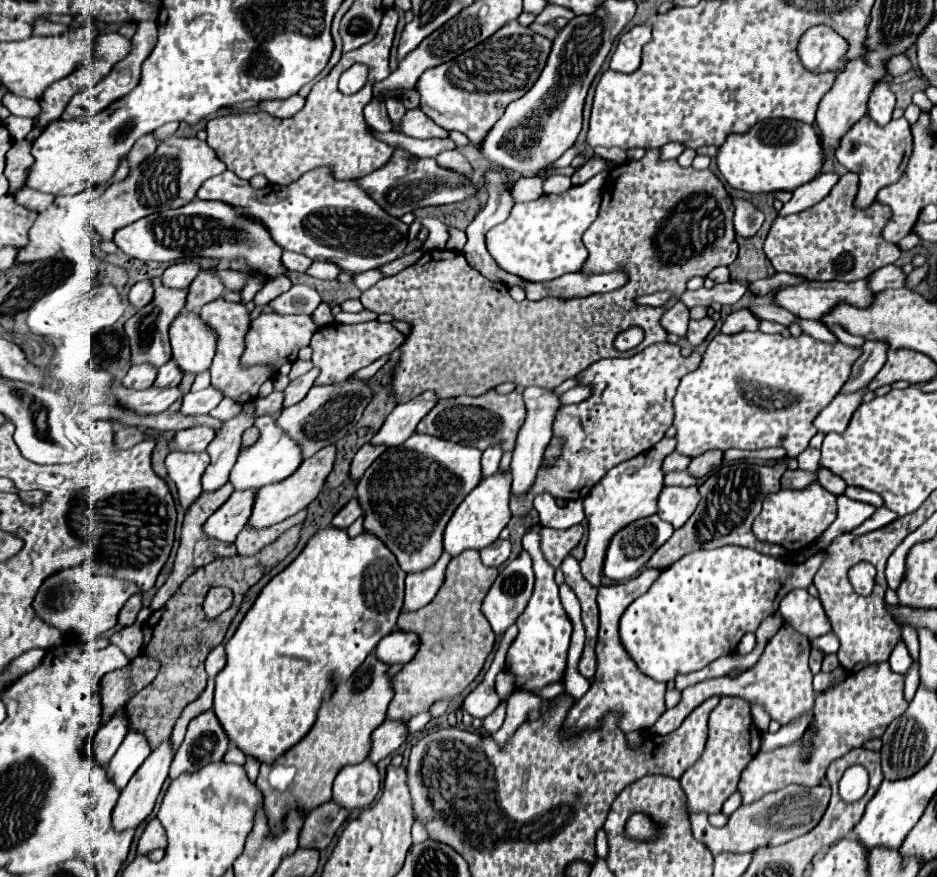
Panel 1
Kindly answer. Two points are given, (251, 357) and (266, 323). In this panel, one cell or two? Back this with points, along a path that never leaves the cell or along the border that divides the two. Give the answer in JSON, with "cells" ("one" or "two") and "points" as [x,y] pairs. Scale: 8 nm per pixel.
{"cells":"one","points":[[267,350]]}

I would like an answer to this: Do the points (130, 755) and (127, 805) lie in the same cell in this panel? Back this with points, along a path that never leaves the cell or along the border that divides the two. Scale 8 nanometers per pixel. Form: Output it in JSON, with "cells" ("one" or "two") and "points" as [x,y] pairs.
{"cells":"two","points":[[120,791],[128,785],[128,782],[131,781],[132,776],[135,775],[136,770],[140,769],[146,758],[149,758],[151,751]]}

